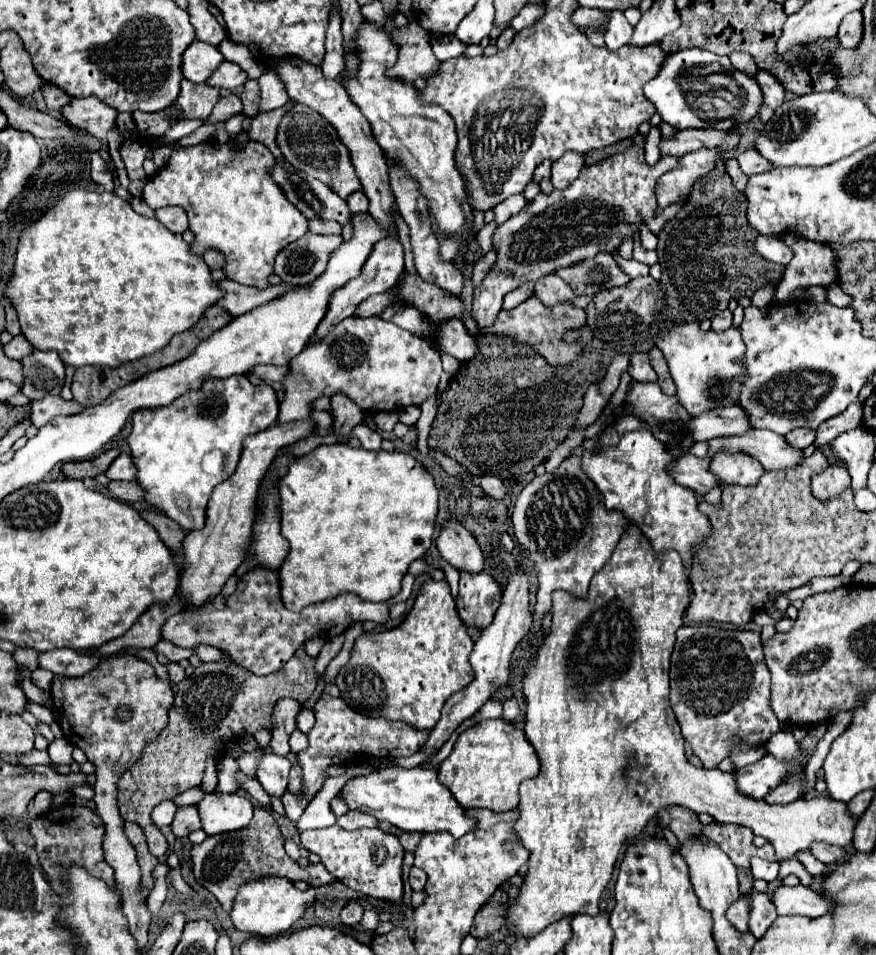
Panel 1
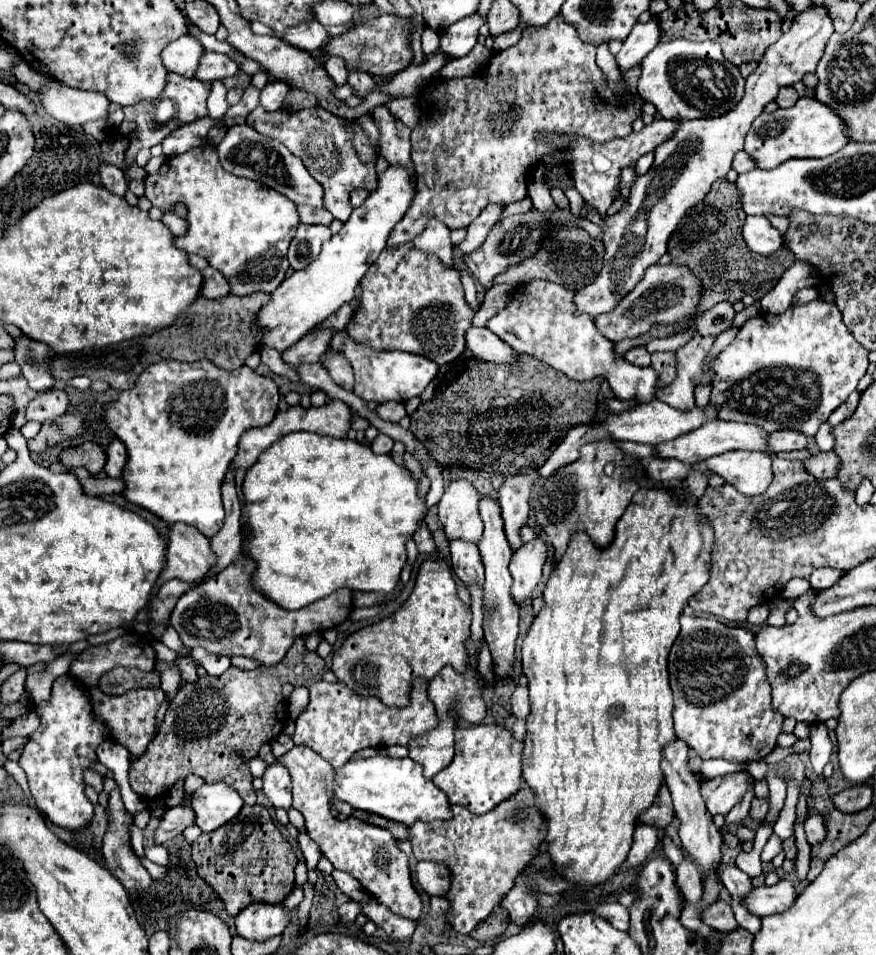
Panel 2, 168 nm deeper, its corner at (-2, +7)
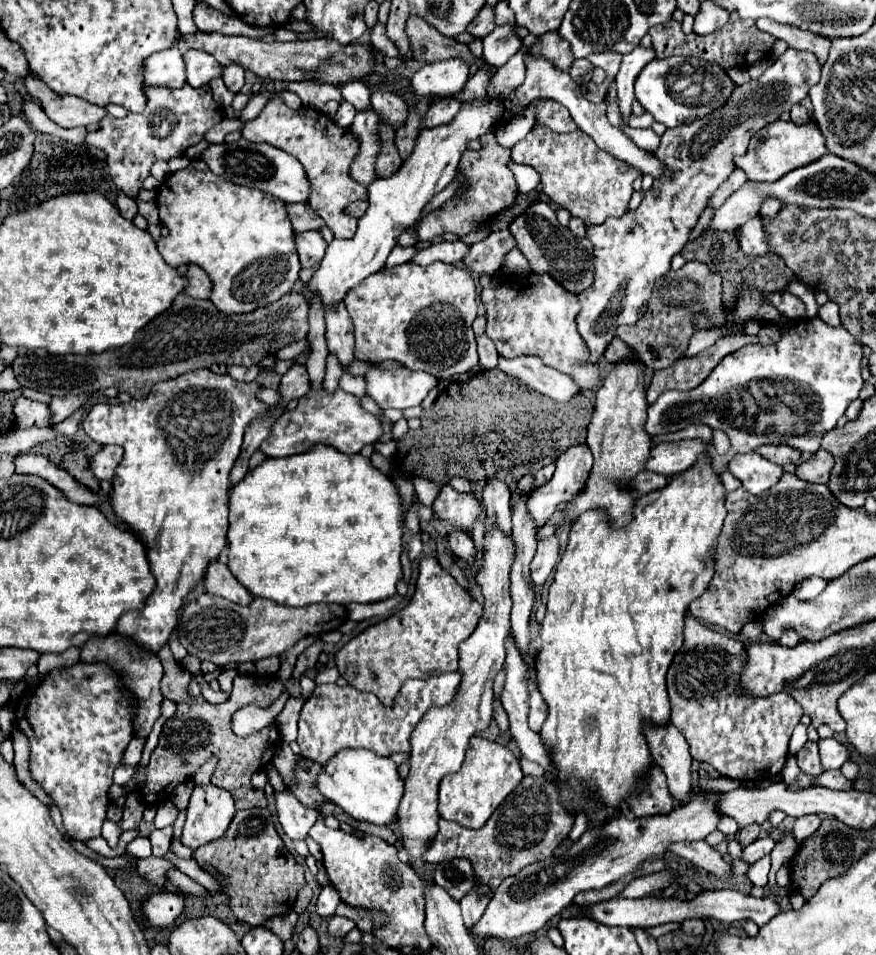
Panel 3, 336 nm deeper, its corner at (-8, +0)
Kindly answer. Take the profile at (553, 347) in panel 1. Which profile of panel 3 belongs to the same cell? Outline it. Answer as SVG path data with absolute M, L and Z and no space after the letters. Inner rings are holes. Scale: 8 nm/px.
M481 275L481 299L487 311L487 335L497 351L503 357L535 355L545 365L569 375L581 391L595 391L601 383L601 365L587 363L589 349L575 327L577 311L571 311L579 307L577 297L565 291L549 275L497 275L497 279L503 281L499 287L493 287L491 279L489 275Z

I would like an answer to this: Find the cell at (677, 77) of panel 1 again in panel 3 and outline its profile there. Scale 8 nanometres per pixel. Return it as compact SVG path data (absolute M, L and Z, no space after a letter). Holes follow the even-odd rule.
M669 57L669 59L653 59L645 65L635 81L635 97L649 111L655 121L677 127L687 119L703 119L705 115L717 111L727 103L729 95L737 87L723 67L717 63L709 63L697 57Z

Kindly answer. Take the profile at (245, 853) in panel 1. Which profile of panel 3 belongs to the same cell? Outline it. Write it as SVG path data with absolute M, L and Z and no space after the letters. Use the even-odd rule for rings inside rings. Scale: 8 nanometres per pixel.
M261 809L237 811L221 839L215 839L213 843L207 843L195 851L195 861L199 867L211 865L225 877L225 881L219 881L219 885L229 901L229 909L239 921L249 923L251 927L291 911L297 891L305 885L303 867L285 849L271 815Z

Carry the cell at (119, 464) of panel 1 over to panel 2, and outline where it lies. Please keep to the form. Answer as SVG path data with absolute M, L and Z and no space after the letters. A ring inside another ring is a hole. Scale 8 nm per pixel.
M113 438L111 444L105 448L105 454L107 454L107 462L105 462L105 472L107 476L111 478L119 478L123 468L125 468L125 462L127 462L127 452L125 452L125 446L121 440Z

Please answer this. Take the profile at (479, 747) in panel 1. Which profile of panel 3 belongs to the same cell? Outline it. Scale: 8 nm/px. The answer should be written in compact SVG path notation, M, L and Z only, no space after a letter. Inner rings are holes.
M473 737L463 761L461 771L443 777L439 785L439 815L443 819L457 821L463 827L479 829L491 817L491 813L503 803L503 799L521 783L523 771L519 757L497 741Z

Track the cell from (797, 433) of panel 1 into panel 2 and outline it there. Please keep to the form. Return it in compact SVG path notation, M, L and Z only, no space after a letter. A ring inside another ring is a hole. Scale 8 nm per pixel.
M779 430L767 436L767 452L771 456L779 452L791 452L791 450L803 450L807 444L807 438L801 432L791 430Z

